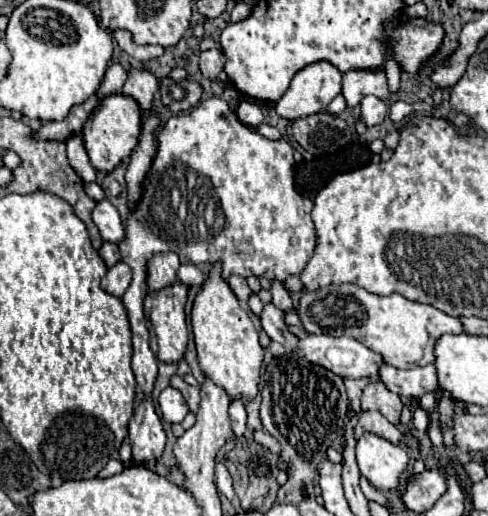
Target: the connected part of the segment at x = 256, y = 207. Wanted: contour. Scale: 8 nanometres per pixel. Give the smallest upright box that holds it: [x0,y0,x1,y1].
[119,97,315,461]

